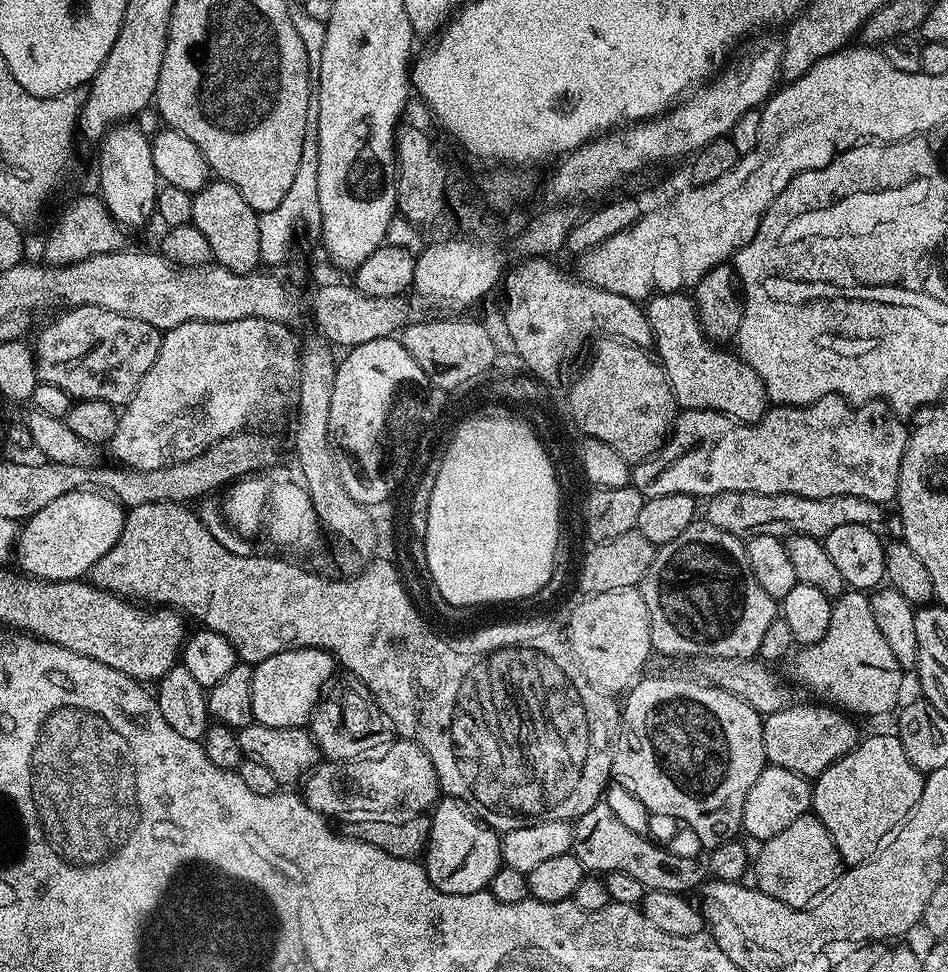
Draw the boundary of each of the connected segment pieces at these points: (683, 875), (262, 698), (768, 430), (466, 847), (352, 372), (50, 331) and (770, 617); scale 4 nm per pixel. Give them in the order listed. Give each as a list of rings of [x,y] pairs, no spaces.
[[[596,803],[574,821],[571,853],[578,858],[578,862],[582,862],[584,869],[592,874],[631,874],[633,878],[638,878],[638,882],[642,882],[645,890],[688,894],[696,883],[701,883],[700,872],[694,861],[683,860],[682,857],[659,848],[654,841],[639,836],[610,805],[604,803]]]
[[[291,648],[266,658],[252,669],[250,706],[253,721],[262,726],[298,728],[307,725],[317,711],[320,691],[328,684],[338,661],[321,648]]]
[[[818,396],[813,404],[803,406],[772,406],[765,412],[761,420],[755,420],[753,424],[742,424],[731,416],[724,416],[721,412],[712,412],[708,408],[686,408],[676,417],[676,423],[672,425],[672,431],[668,433],[667,440],[657,452],[647,456],[644,460],[635,461],[630,468],[631,487],[640,491],[645,498],[658,498],[666,494],[686,494],[697,498],[707,498],[714,494],[722,494],[730,490],[739,492],[753,492],[754,494],[798,494],[806,498],[830,498],[831,496],[841,496],[850,494],[854,498],[866,498],[870,502],[881,506],[891,505],[896,498],[898,490],[898,474],[900,473],[900,463],[902,454],[908,445],[909,429],[906,427],[899,415],[883,400],[869,399],[861,408],[851,408],[849,401],[845,397]]]
[[[445,795],[431,809],[432,825],[428,845],[422,853],[422,863],[432,885],[442,894],[474,894],[483,892],[502,866],[500,841],[495,828],[488,827],[475,812],[466,810],[461,800]]]
[[[392,336],[362,342],[343,355],[344,361],[342,358],[336,365],[330,399],[329,444],[346,493],[354,502],[373,506],[389,499],[377,471],[376,436],[384,421],[392,387],[398,380],[421,380],[425,374],[422,366],[406,354],[399,339]]]
[[[93,304],[69,307],[36,336],[37,381],[59,386],[76,400],[101,400],[123,406],[138,390],[138,382],[146,378],[146,370],[154,366],[161,335],[161,329],[142,322],[142,318],[114,314],[114,310]]]
[[[697,518],[690,526],[686,526],[686,530],[682,530],[682,534],[678,534],[678,538],[657,547],[654,562],[650,562],[650,570],[646,570],[643,580],[638,585],[642,598],[646,598],[646,610],[650,610],[650,634],[653,649],[657,653],[661,652],[664,656],[692,656],[691,658],[713,656],[714,658],[746,658],[747,660],[753,659],[759,653],[762,646],[762,634],[766,634],[770,622],[778,618],[778,601],[770,594],[766,594],[762,586],[758,586],[758,578],[754,578],[750,570],[744,546],[745,541],[741,537],[726,534],[726,530],[718,530],[718,526],[709,524],[707,519]]]

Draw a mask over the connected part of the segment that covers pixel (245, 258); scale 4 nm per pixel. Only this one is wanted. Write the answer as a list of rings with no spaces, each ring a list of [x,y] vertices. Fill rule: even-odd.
[[[219,178],[209,179],[202,186],[202,190],[192,193],[194,214],[191,224],[202,230],[202,238],[210,242],[212,260],[221,264],[239,276],[247,272],[257,271],[261,267],[260,247],[258,246],[258,226],[260,218],[258,213],[238,194],[238,190],[230,182]]]

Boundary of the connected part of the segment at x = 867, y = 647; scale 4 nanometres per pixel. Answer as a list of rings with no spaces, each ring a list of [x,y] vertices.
[[[845,591],[844,595],[833,603],[826,634],[822,634],[818,642],[801,647],[799,651],[791,657],[792,672],[802,687],[809,688],[814,695],[824,699],[821,701],[850,714],[858,712],[862,716],[884,716],[892,707],[895,709],[901,703],[900,687],[904,684],[905,669],[900,667],[898,658],[894,658],[886,638],[882,638],[882,630],[878,630],[874,622],[871,599],[863,591]]]

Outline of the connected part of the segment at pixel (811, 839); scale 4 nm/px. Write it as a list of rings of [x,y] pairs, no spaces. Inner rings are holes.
[[[811,814],[794,818],[782,834],[774,834],[774,838],[763,841],[759,848],[760,853],[754,856],[755,887],[791,908],[808,907],[836,883],[842,872],[842,861],[830,830]]]

